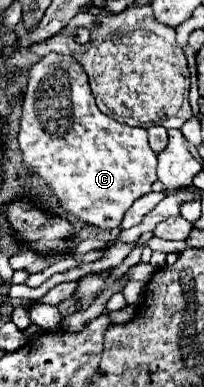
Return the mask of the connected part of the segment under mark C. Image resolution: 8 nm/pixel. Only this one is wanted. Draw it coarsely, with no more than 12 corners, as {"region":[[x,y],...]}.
{"region":[[27,69],[25,167],[59,215],[119,227],[157,181],[147,131],[103,115],[87,73]]}

